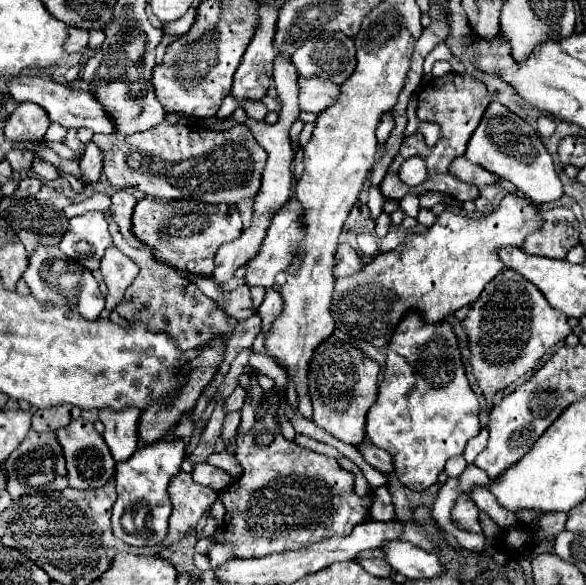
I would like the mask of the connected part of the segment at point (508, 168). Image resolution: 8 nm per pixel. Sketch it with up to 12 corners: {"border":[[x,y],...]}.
{"border":[[498,102],[464,156],[530,202],[564,192],[536,130]]}

